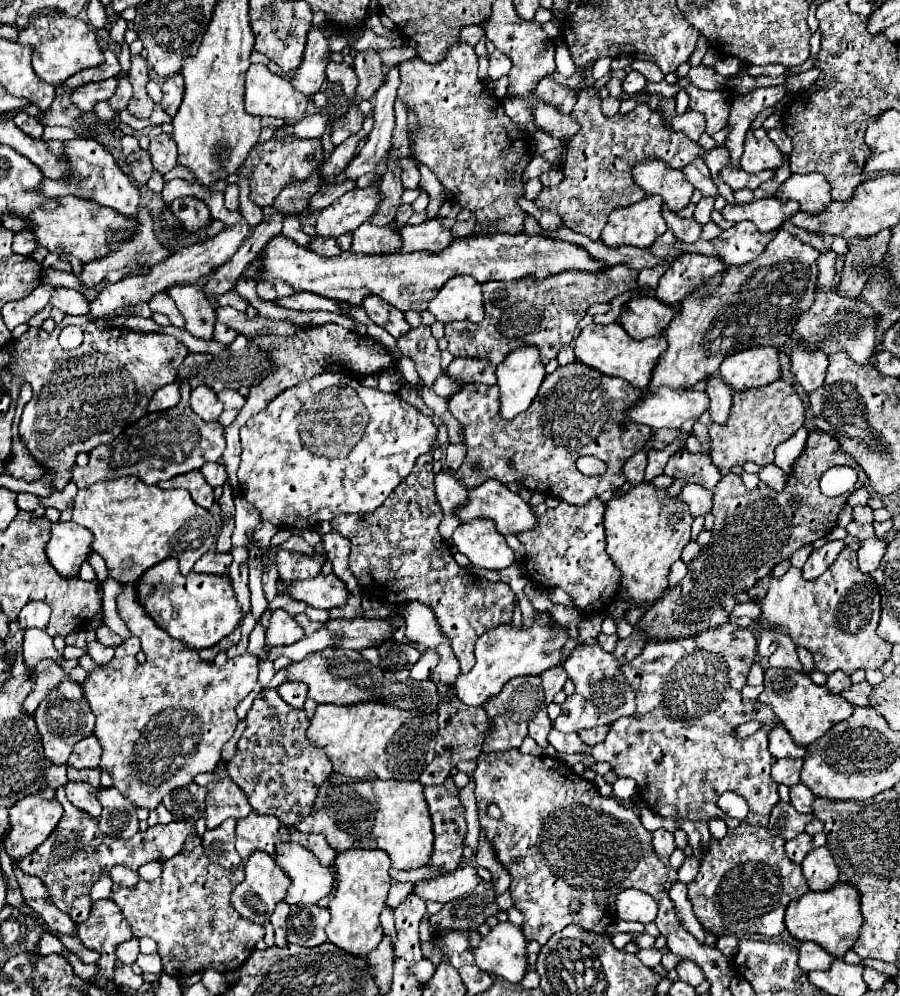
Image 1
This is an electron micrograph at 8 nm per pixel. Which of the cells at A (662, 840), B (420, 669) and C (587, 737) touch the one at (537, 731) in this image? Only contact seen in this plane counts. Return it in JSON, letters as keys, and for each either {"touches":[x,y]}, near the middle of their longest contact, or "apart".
{"A":"apart","B":"apart","C":"apart"}

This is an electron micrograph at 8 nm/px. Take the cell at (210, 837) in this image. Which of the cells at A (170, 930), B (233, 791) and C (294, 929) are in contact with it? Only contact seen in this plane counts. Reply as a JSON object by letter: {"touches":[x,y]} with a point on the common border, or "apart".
{"A":{"touches":[215,862]},"B":{"touches":[223,822]},"C":"apart"}

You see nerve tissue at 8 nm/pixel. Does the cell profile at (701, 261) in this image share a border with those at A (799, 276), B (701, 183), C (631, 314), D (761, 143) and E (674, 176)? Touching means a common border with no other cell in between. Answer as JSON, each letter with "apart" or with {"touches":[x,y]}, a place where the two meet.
{"A":{"touches":[684,297]},"B":"apart","C":{"touches":[662,301]},"D":"apart","E":"apart"}

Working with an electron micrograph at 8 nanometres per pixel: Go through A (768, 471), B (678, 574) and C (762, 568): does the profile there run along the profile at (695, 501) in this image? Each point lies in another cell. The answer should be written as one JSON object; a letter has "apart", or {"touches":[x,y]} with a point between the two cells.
{"A":"apart","B":"apart","C":{"touches":[712,501]}}

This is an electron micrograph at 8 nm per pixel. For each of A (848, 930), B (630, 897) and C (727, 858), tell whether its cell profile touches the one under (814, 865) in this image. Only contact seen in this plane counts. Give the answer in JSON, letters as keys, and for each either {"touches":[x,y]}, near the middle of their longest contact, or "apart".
{"A":{"touches":[823,891]},"B":"apart","C":{"touches":[804,876]}}

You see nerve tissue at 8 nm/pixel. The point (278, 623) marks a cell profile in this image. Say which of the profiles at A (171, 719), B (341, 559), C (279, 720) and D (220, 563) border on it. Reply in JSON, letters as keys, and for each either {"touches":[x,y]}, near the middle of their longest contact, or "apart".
{"A":{"touches":[284,646]},"B":"apart","C":"apart","D":"apart"}

